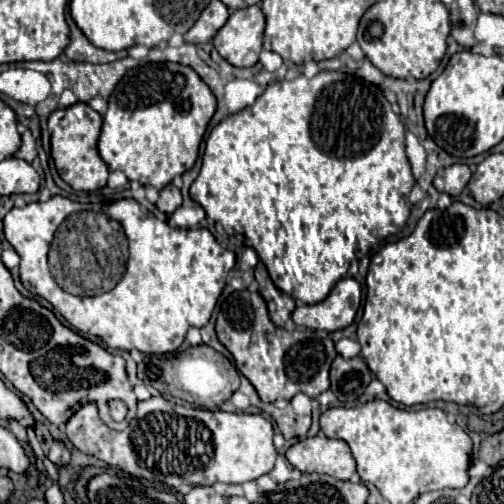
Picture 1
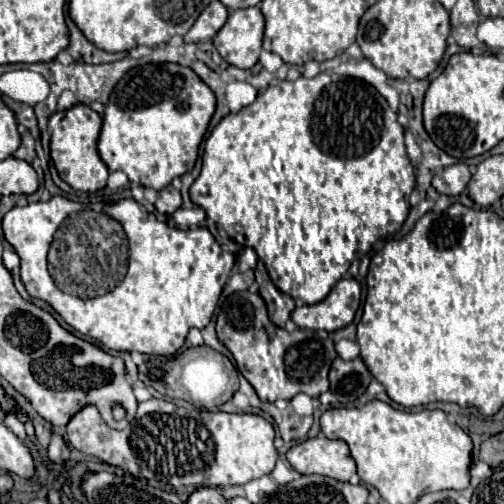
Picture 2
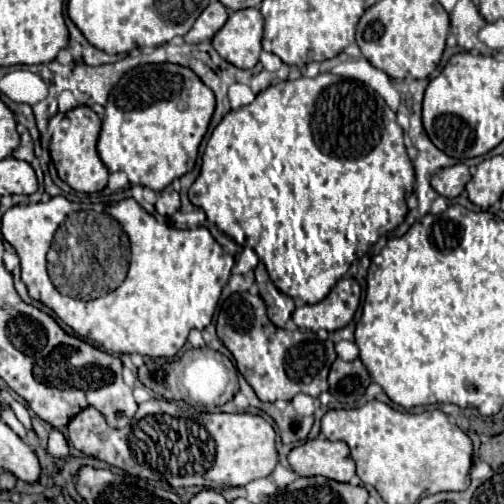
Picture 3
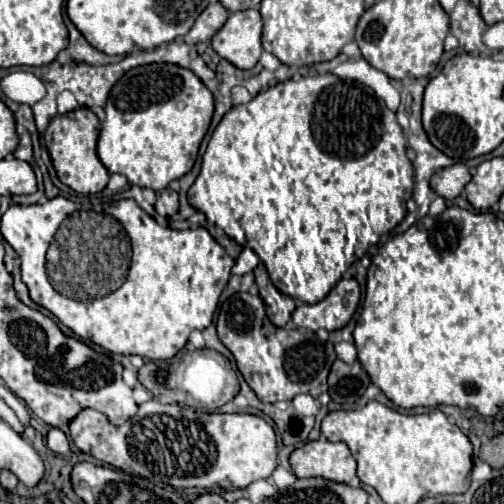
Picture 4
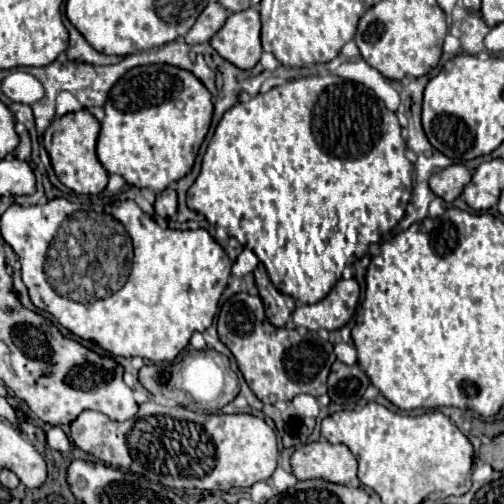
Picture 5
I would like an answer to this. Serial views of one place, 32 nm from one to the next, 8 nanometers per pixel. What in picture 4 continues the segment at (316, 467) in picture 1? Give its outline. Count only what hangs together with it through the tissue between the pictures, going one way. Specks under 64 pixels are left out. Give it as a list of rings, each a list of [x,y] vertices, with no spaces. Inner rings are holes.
[[[306,442],[290,454],[290,466],[296,478],[322,476],[342,484],[350,484],[356,478],[356,460],[344,442]]]

